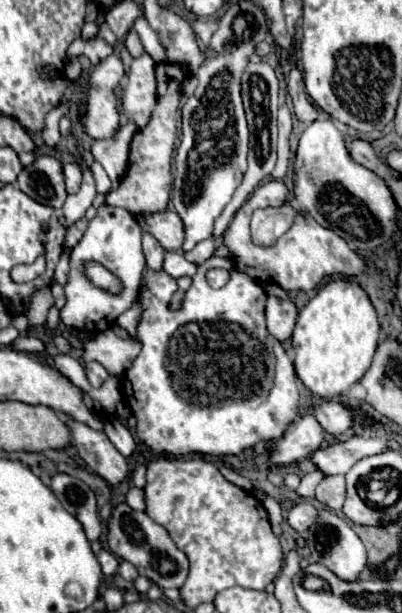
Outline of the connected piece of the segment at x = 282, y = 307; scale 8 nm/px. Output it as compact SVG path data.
M268 297L266 327L280 343L284 343L286 339L292 337L296 317L298 317L298 311L296 311L296 305L292 301L278 299L278 297Z

